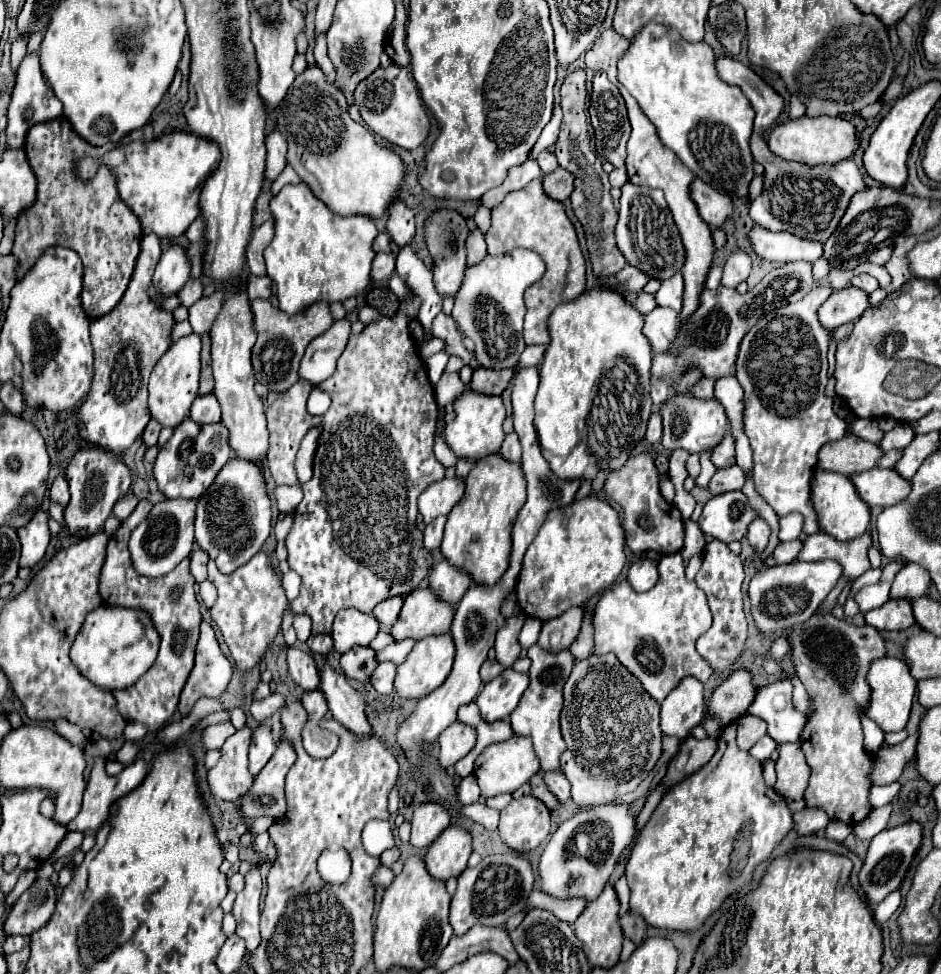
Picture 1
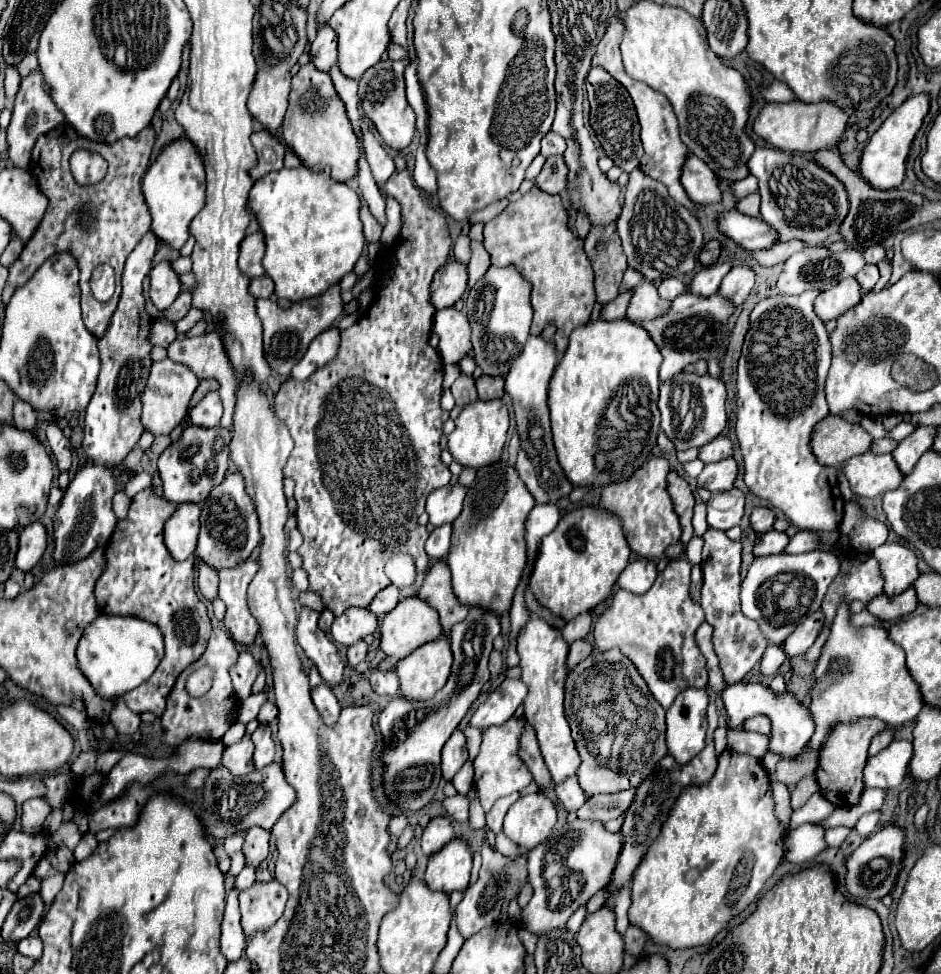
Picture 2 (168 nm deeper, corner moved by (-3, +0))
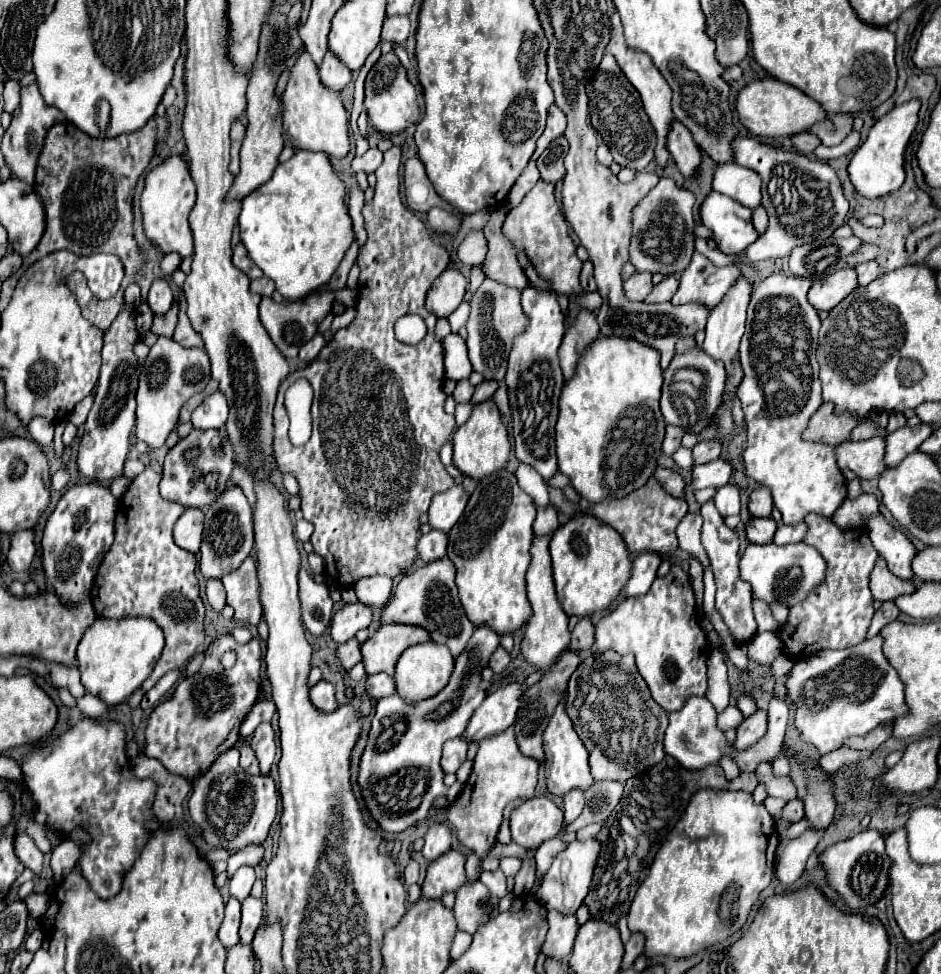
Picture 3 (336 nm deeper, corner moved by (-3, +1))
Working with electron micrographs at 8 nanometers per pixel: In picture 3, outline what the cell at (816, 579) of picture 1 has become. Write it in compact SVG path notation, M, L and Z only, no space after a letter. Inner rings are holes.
M748 544L742 558L740 558L740 574L746 582L750 582L752 592L758 598L764 598L766 602L782 600L786 606L792 606L792 602L802 602L808 592L820 584L824 578L826 562L822 554L816 548L800 544L784 544L776 546L770 544Z

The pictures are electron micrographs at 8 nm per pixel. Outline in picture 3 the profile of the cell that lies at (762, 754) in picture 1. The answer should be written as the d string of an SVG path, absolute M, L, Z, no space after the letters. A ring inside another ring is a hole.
M728 706L726 710L718 712L718 718L716 718L716 724L720 730L728 730L730 726L738 728L740 726L740 720L744 720L744 716L738 712L736 706Z

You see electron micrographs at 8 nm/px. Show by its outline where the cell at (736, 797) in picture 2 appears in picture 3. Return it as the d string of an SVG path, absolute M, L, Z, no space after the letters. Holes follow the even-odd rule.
M696 792L684 812L684 818L680 818L676 830L666 836L666 842L658 850L650 866L650 874L638 888L628 912L630 932L640 932L646 936L644 956L690 958L696 952L724 942L728 936L736 934L746 924L748 914L760 892L772 882L776 846L776 824L772 822L768 810L752 800L750 792Z

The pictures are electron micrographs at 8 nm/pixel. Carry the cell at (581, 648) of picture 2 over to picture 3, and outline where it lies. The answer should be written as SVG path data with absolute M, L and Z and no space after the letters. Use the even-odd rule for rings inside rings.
M564 650L558 658L558 662L554 662L556 666L552 666L540 682L536 682L534 686L528 686L522 696L520 696L520 710L518 710L518 716L516 716L516 724L514 724L514 732L516 732L516 742L518 742L518 748L522 754L530 756L530 758L536 758L538 762L544 760L544 750L542 750L542 732L546 730L548 726L548 720L552 718L556 706L560 704L562 696L566 694L566 688L568 688L568 678L572 676L572 672L576 670L576 666L580 664L580 658L576 652L572 650Z

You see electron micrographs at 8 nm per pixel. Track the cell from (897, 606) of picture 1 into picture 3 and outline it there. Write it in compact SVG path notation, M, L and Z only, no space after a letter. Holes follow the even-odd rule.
M878 556L876 564L874 564L874 570L870 574L870 590L872 590L876 600L886 602L886 600L896 600L902 594L912 594L914 592L914 584L894 576L888 570L884 558Z

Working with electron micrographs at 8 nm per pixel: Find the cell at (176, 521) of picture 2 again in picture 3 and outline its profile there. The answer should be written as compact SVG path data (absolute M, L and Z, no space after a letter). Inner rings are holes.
M186 508L174 526L174 542L180 548L196 554L200 548L202 524L204 524L204 512L196 508Z

